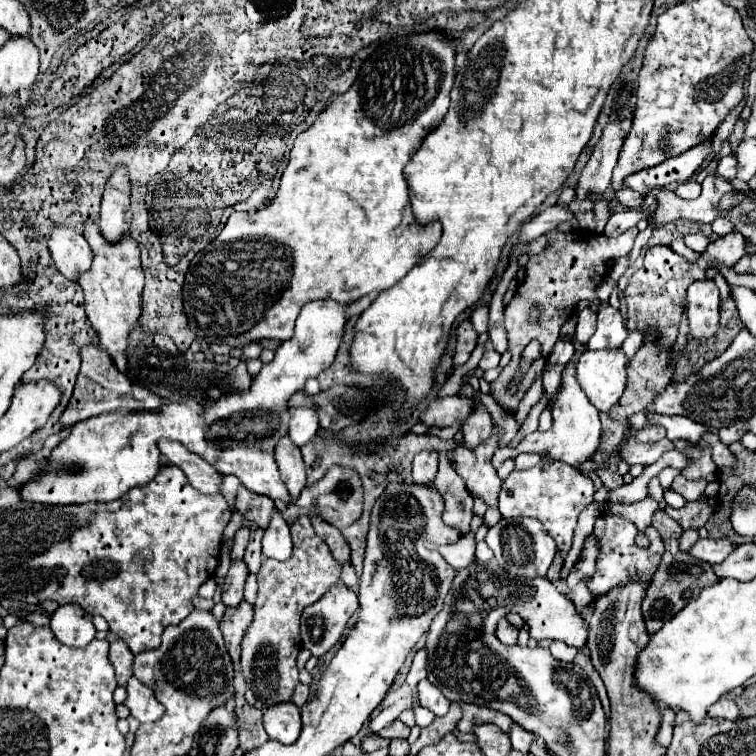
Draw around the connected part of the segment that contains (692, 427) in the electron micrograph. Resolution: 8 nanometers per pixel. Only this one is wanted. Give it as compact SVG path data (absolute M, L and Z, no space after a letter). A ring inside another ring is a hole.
M647 413L649 415L649 425L659 425L665 427L667 437L671 441L675 439L689 439L691 443L697 443L697 439L705 433L705 431L715 431L709 429L701 423L695 423L687 417L671 417L671 415L661 415L661 413Z

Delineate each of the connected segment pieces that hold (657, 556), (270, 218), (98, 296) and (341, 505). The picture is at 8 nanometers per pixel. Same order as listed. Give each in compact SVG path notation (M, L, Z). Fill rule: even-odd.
M603 513L597 523L595 523L595 531L593 531L599 539L599 557L597 557L597 571L595 575L587 581L589 585L589 591L593 593L593 597L599 597L603 593L607 593L611 587L617 587L617 585L623 585L629 577L637 577L637 579L645 579L645 581L651 581L659 561L661 561L661 555L665 551L663 547L663 541L659 537L659 533L653 529L653 527L647 527L645 529L645 535L649 539L649 547L639 547L635 543L639 531L637 527L627 521L627 519L621 519L621 517L611 517L607 513Z
M423 33L423 35L401 37L397 41L389 41L381 47L377 47L375 53L367 61L363 61L355 85L347 93L335 95L329 101L327 109L317 117L317 121L295 139L289 165L283 171L281 185L279 185L279 191L277 191L273 203L257 213L237 213L237 211L231 213L221 235L217 239L213 239L203 251L199 251L193 257L193 261L185 273L183 309L185 309L185 315L191 323L191 327L197 325L199 333L205 337L207 343L223 343L223 345L229 345L231 349L235 349L235 347L243 347L243 345L249 345L249 343L255 343L261 339L287 341L293 335L293 323L305 303L317 301L317 299L333 299L337 303L353 303L373 291L381 293L381 291L389 289L391 285L395 285L401 277L405 277L409 273L409 269L415 263L419 263L435 247L435 243L441 237L441 225L435 221L427 227L421 227L417 221L413 221L415 217L411 213L409 187L407 187L403 169L411 161L411 155L421 147L421 141L425 139L425 135L429 135L429 131L433 131L433 127L439 125L439 121L445 117L445 113L449 109L449 91L453 87L453 77L455 77L455 73L453 73L453 67L455 67L453 45L455 43L445 39L443 35Z
M87 225L83 237L93 249L93 265L79 277L79 285L85 293L87 317L99 335L99 345L107 349L111 357L123 353L129 345L129 333L135 329L141 317L141 293L143 293L143 269L139 259L137 241L125 235L119 243L103 239L97 225Z
M333 467L333 469L327 471L327 475L319 483L305 489L301 493L301 499L295 505L289 505L285 511L281 511L281 515L285 515L285 521L289 525L293 525L293 521L299 515L309 515L313 511L323 521L329 521L329 525L335 525L337 529L343 529L345 525L351 525L355 519L361 517L361 505L363 505L363 489L361 489L359 475L355 471L351 471L351 469Z

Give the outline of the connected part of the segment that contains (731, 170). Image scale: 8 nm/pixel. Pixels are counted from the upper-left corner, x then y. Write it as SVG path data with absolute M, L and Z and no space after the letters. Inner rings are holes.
M727 155L723 159L719 159L719 165L717 165L717 173L725 179L733 179L735 173L737 173L737 159L735 155Z

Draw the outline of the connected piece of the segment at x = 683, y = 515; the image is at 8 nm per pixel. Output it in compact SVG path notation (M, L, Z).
M693 501L685 503L683 509L665 509L667 515L671 515L683 529L699 529L707 523L711 515L711 505L707 501Z

